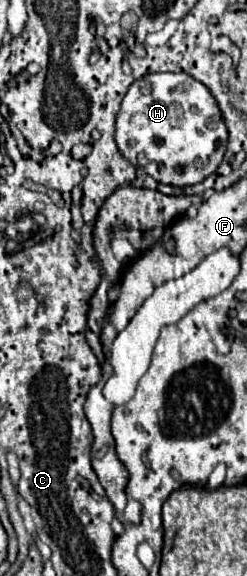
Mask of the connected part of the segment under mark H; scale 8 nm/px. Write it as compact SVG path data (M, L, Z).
M151 73L137 79L129 87L117 115L115 141L123 157L151 175L157 183L185 187L203 181L219 167L227 145L227 127L223 123L223 117L219 115L219 109L215 107L213 95L199 81L195 81L187 73Z

